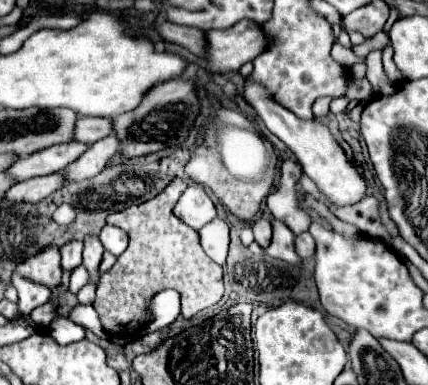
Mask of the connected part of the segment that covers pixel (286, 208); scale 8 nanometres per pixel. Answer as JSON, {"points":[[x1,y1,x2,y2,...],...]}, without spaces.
{"points":[[283,161,279,189,267,197,267,205,273,217,283,221,293,231,293,235,307,231,311,223,309,213,299,205,299,191,297,191,299,177,301,167,293,161]]}

